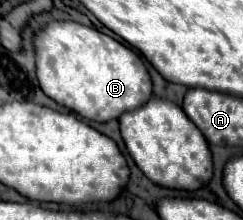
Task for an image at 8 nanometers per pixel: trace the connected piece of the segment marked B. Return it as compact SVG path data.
M65 19L47 21L33 37L35 73L47 97L91 121L111 121L139 107L153 91L141 57L117 39Z

